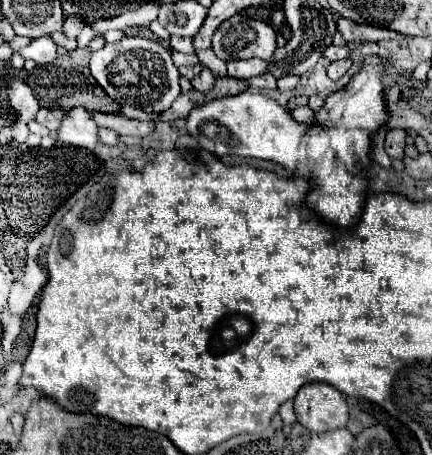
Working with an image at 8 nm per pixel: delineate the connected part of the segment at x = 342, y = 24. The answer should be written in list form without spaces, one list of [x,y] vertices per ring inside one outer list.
[[[347,18],[337,20],[337,30],[341,32],[341,36],[349,44],[353,44],[353,42],[375,42],[375,40],[383,40],[383,38],[401,38],[401,34],[397,34],[397,32],[375,30],[373,26],[357,26],[357,22],[351,22]]]

